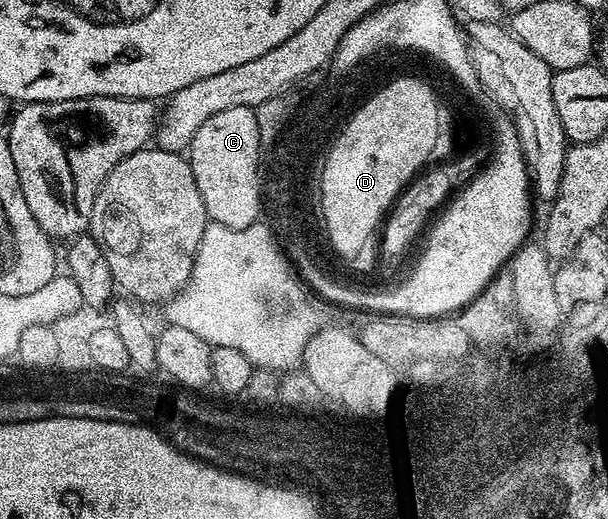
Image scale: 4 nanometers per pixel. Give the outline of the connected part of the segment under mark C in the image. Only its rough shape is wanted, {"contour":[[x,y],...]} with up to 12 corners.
{"contour":[[222,109],[186,149],[211,222],[257,222],[256,112]]}

